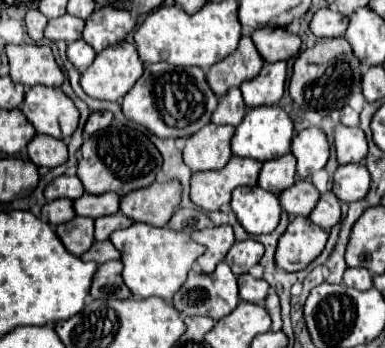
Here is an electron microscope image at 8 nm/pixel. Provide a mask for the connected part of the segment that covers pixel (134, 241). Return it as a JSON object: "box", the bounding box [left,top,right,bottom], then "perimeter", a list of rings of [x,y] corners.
{"box":[109,223,205,299],"perimeter":[[[133,223],[127,229],[115,231],[109,241],[119,249],[123,263],[123,281],[135,297],[161,297],[171,299],[175,291],[185,283],[187,273],[195,259],[203,255],[205,247],[195,243],[187,233],[179,233],[165,227],[153,227],[147,223]]]}

